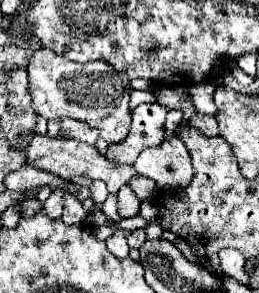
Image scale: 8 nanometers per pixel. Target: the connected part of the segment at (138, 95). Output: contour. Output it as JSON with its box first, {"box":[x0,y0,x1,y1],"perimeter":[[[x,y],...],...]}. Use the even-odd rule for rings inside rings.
{"box":[129,90,155,108],"perimeter":[[[131,90],[131,100],[129,100],[129,106],[135,108],[137,104],[141,102],[155,102],[155,94],[153,92],[147,92],[147,90]]]}

